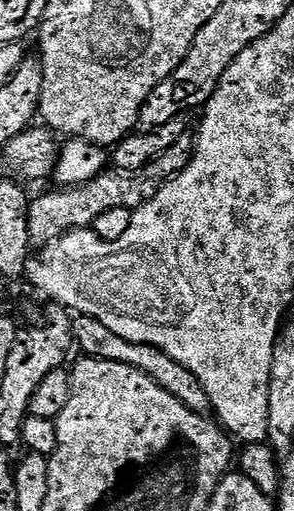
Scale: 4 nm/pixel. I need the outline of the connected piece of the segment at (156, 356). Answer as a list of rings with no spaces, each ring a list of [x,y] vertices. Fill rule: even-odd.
[[[81,314],[72,318],[72,336],[78,350],[81,350],[79,352],[81,355],[110,360],[118,364],[130,364],[130,368],[138,368],[142,372],[146,372],[146,376],[150,376],[150,380],[154,380],[162,388],[166,388],[166,392],[170,392],[170,396],[182,400],[182,404],[186,404],[194,412],[203,415],[209,413],[210,403],[198,376],[194,376],[194,372],[190,372],[190,368],[182,368],[182,364],[178,364],[178,360],[166,356],[166,352],[162,352],[150,344],[134,344],[130,340],[122,340],[122,336],[118,336],[118,332],[110,332],[110,328],[106,328],[106,324],[94,320],[89,314]]]

